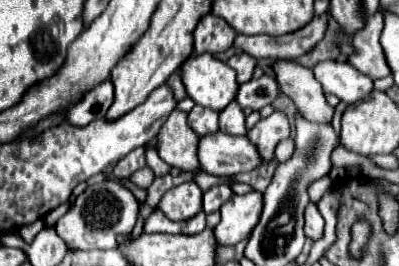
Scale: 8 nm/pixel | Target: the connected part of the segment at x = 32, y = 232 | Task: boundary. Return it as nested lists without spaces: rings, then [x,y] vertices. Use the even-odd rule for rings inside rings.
[[[39,219],[37,223],[33,223],[33,227],[21,227],[21,231],[19,231],[19,235],[21,235],[21,239],[29,245],[29,243],[33,243],[33,239],[35,239],[35,235],[41,231],[45,227],[45,221],[43,219]]]

